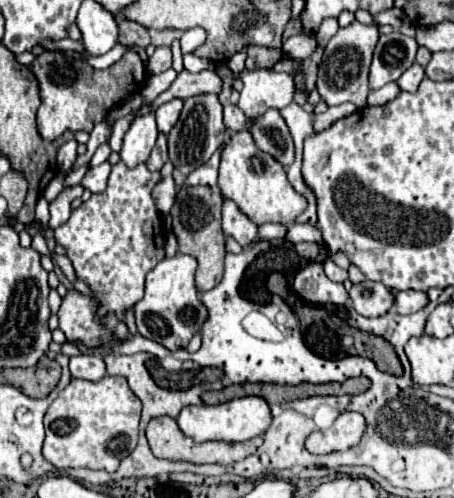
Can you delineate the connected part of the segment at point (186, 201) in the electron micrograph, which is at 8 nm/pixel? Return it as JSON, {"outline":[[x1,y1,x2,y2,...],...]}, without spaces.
{"outline":[[194,187,194,189,180,189,176,195,176,203,172,207,172,227,174,235,178,237,178,251,196,257,196,287,198,291,208,291,216,287,224,273,224,233,220,227,220,211,216,213,212,191,210,187]]}

